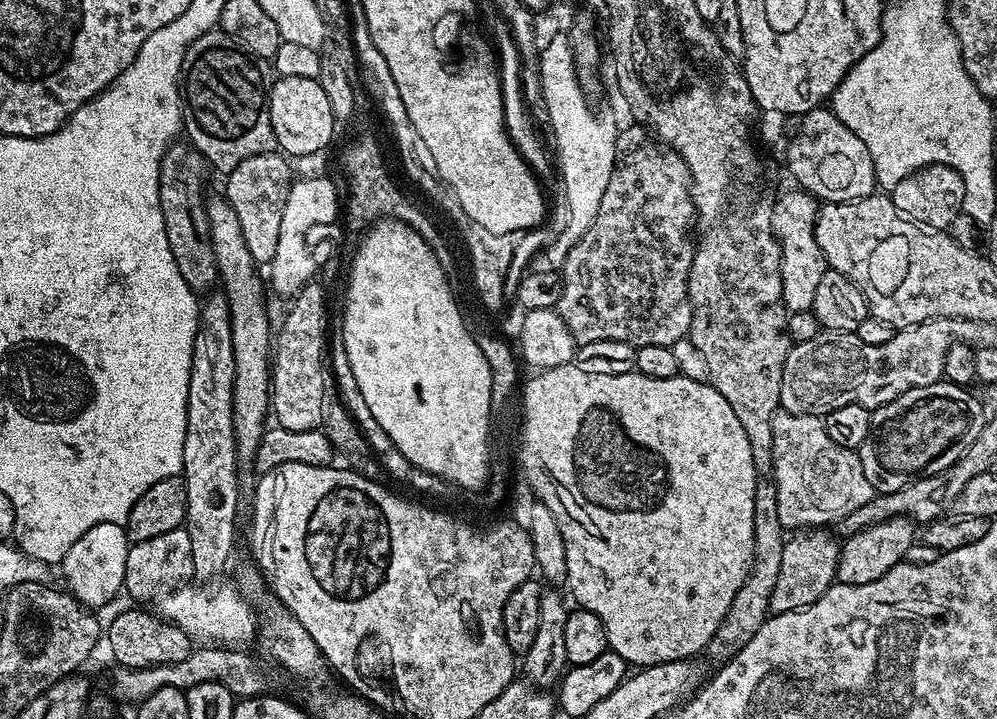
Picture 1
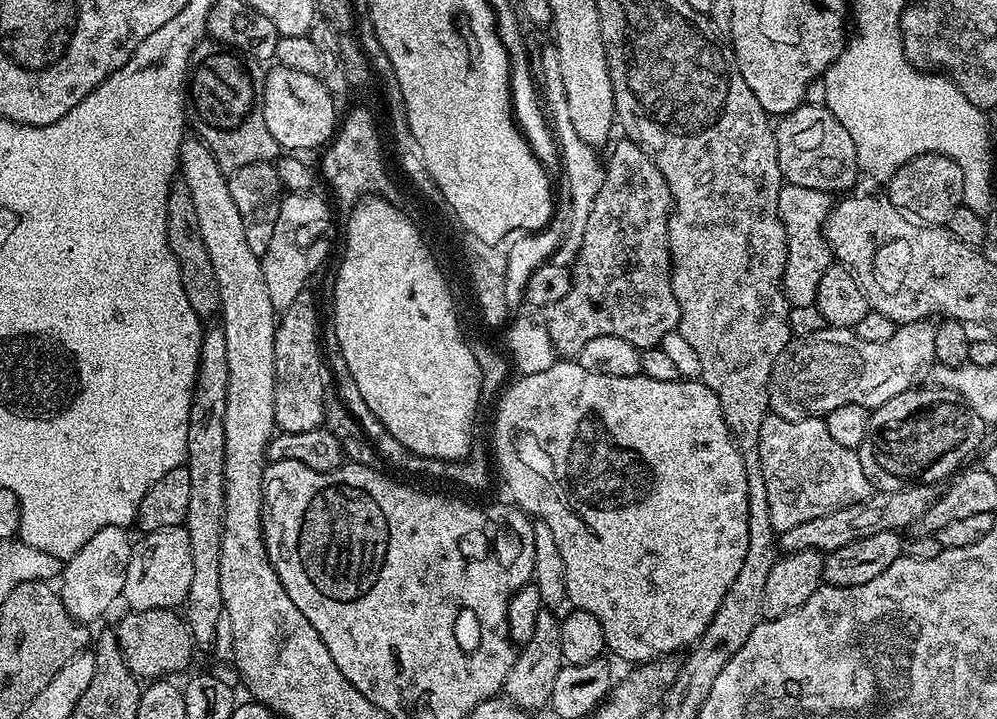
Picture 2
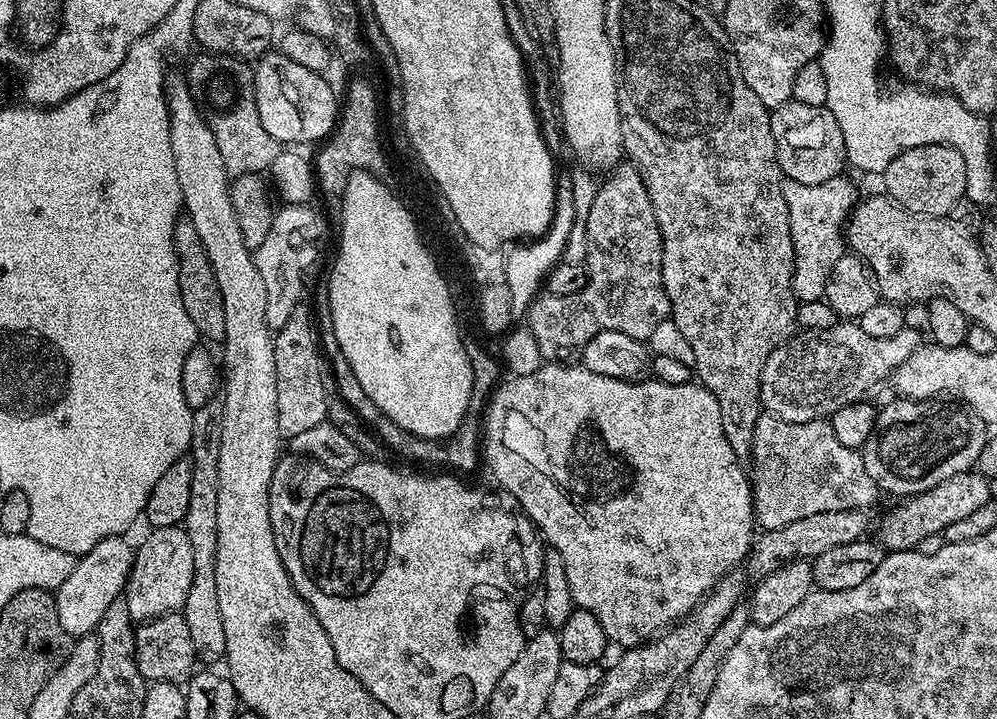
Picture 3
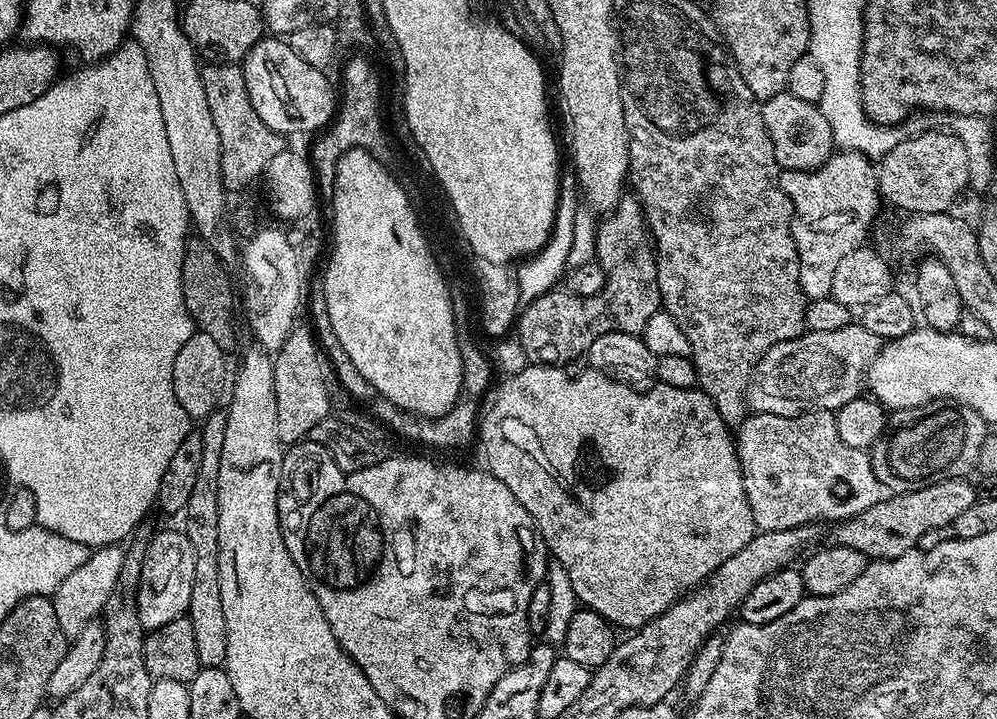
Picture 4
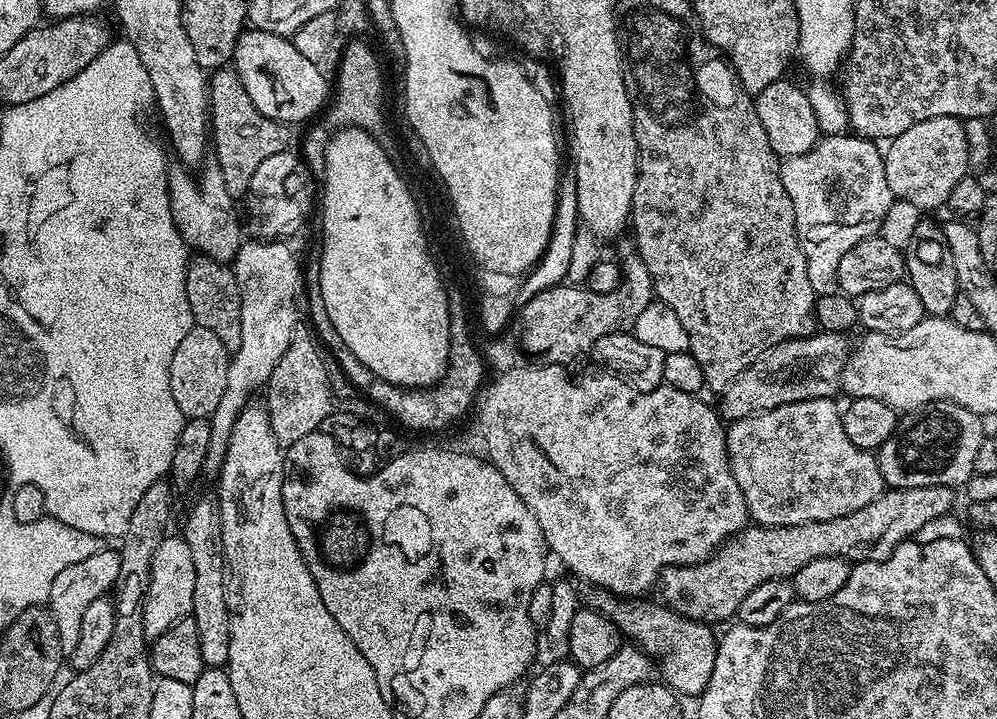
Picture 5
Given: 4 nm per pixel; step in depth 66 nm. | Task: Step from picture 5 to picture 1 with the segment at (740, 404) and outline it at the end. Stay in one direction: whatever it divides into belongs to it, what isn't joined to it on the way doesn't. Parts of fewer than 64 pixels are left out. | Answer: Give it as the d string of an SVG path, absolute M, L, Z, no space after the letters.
M927 320L893 331L890 342L866 346L854 332L821 330L810 342L793 343L782 366L780 408L790 414L823 417L841 406L857 404L869 410L918 386L941 383L946 354L957 338L975 341L981 325L967 320Z

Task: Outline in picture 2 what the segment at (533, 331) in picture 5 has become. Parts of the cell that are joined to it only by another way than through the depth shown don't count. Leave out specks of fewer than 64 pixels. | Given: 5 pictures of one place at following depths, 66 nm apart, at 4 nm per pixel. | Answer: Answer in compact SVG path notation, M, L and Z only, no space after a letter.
M620 138L620 141L616 145L614 144L611 145L613 148L608 160L606 156L602 190L598 190L598 198L594 198L594 206L590 209L590 218L586 218L586 230L582 234L582 246L576 255L575 264L570 268L572 273L570 294L566 294L566 298L562 298L562 302L554 302L554 306L543 309L542 312L542 322L554 342L557 353L564 358L579 357L582 346L586 346L586 342L591 342L593 338L606 338L607 336L626 338L626 342L630 342L641 350L655 348L666 334L677 331L680 327L678 298L674 298L674 290L672 289L672 255L670 254L670 238L668 237L668 218L672 215L672 195L666 186L666 178L662 178L662 174L654 166L654 162L650 162L650 158L633 140Z

